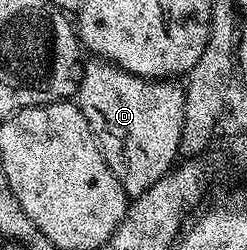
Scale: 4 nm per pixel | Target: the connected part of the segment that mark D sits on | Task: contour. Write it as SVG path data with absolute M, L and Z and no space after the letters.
M97 58L91 59L83 67L82 81L76 93L76 103L84 114L84 118L88 118L88 126L98 139L98 145L104 154L104 162L108 162L120 186L124 186L127 197L133 198L144 194L144 190L156 186L156 182L160 182L160 178L164 178L167 172L175 167L180 156L178 143L182 137L182 123L186 117L185 101L185 87L173 79L145 80L142 76L125 72L122 68Z

